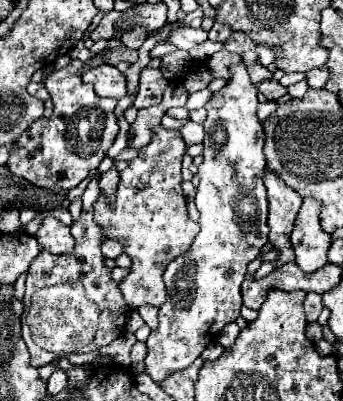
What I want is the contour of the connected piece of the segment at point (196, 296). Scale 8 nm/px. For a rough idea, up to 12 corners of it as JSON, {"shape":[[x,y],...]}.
{"shape":[[258,88],[206,102],[200,234],[166,268],[146,374],[190,366],[240,316],[268,242]]}

